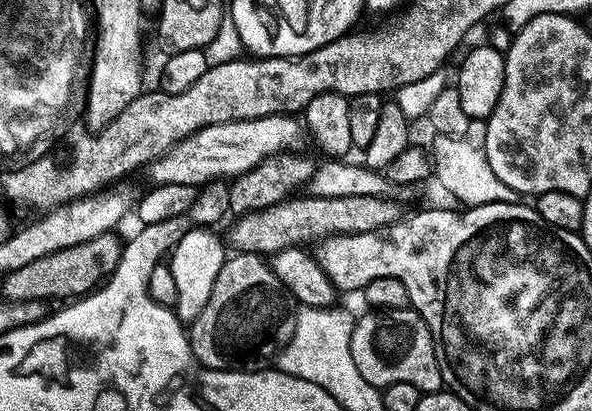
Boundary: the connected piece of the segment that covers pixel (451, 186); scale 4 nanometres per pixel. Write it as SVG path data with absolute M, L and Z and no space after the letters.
M472 119L463 136L434 136L429 146L429 158L433 164L433 175L439 183L455 199L460 199L460 204L467 207L480 207L490 203L517 203L520 202L520 195L493 169L489 169L489 161L485 153L485 137L487 136L487 124L481 119Z

